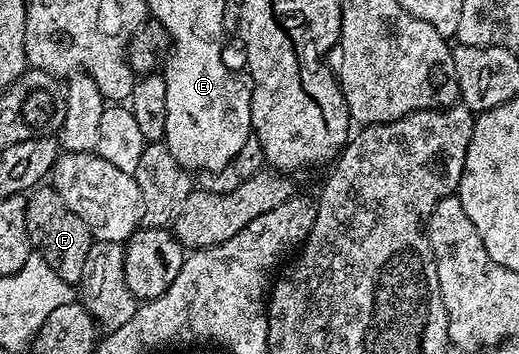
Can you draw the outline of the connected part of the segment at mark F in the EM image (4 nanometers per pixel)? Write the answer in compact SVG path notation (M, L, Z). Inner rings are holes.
M38 185L32 188L25 201L25 212L27 213L29 241L35 248L36 254L41 255L43 261L47 261L47 265L51 265L51 269L55 269L55 273L59 273L59 277L63 277L63 281L67 281L70 285L80 284L87 253L95 241L93 234L89 231L89 226L79 217L75 217L75 213L71 213L71 209L67 209L67 201L63 201L63 197L59 197L59 193L52 185Z

